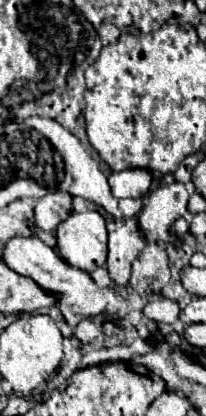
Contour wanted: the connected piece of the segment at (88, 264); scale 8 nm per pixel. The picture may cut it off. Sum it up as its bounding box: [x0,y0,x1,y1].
[56,210,106,272]

